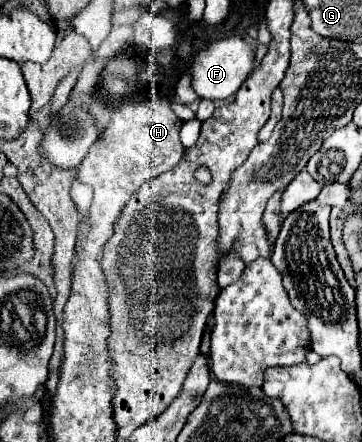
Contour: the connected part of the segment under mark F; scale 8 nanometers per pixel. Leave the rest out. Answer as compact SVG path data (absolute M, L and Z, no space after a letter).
M239 36L217 40L209 44L205 50L201 50L193 60L193 66L191 66L193 90L197 92L199 98L227 100L241 88L241 84L247 80L253 68L255 68L255 50L247 40Z

